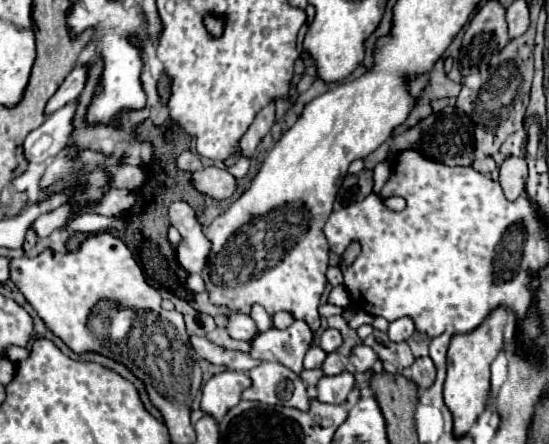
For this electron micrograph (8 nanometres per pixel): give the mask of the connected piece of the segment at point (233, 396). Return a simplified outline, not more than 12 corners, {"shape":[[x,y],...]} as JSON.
{"shape":[[224,370],[204,384],[200,406],[220,422],[252,380]]}

